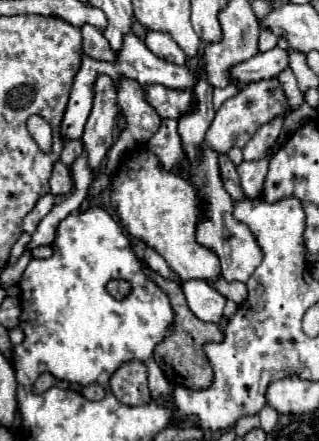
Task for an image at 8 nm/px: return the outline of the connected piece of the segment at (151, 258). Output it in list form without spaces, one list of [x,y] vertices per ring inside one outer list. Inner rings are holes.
[[[146,248],[146,250],[144,250],[144,262],[146,262],[152,270],[156,270],[160,276],[164,276],[164,278],[176,278],[176,280],[180,282],[180,278],[168,268],[166,260],[164,260],[158,252],[154,252],[152,248]]]

